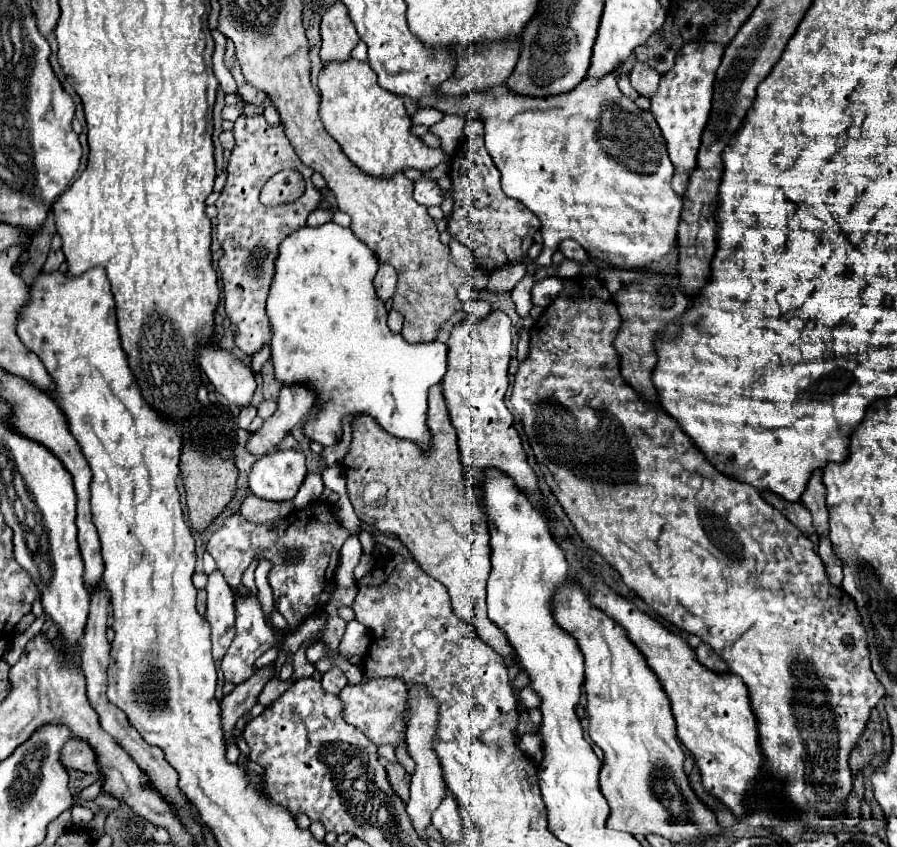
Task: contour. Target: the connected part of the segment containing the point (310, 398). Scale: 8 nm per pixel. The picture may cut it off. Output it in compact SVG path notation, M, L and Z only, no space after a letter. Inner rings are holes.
M283 386L277 400L277 410L271 418L263 422L263 426L257 432L251 432L247 440L247 452L255 456L263 456L275 448L285 434L299 422L303 422L315 402L315 394L307 390L307 386Z

